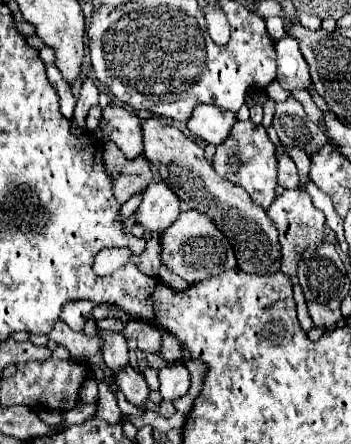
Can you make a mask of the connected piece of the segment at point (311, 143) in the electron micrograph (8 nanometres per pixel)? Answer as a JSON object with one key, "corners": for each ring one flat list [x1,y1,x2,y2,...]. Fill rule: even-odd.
{"corners":[[294,98,276,104,272,126,284,144,306,148,308,154,318,152,326,144,324,132,308,120,302,104]]}

